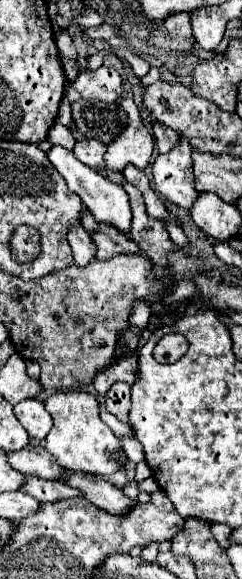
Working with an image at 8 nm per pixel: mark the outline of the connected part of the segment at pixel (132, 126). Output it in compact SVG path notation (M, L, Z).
M128 96L122 100L122 108L128 112L128 124L120 132L106 150L106 164L112 170L122 172L126 164L134 164L136 168L146 168L154 150L154 138L142 122L140 110L134 100Z

